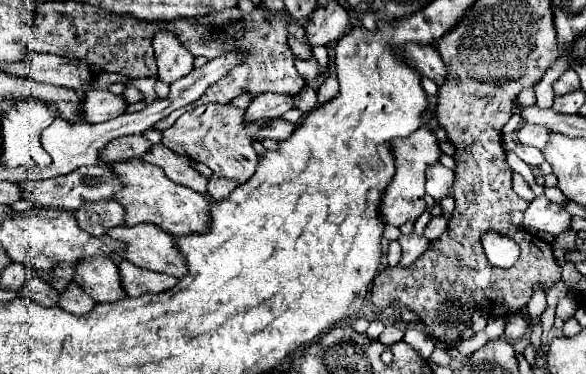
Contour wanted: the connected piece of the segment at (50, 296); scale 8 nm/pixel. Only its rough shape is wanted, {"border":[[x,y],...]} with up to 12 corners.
{"border":[[38,277],[28,279],[20,297],[54,307],[58,293]]}

